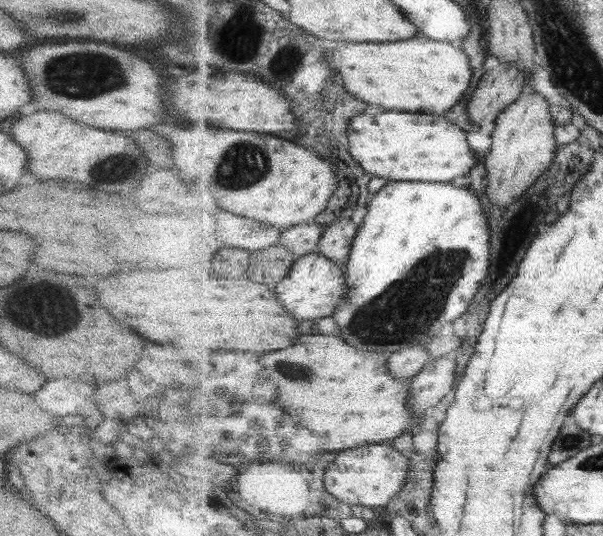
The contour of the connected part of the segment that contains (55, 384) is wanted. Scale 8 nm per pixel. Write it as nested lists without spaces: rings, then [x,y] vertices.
[[[62,376],[60,378],[44,381],[44,384],[41,384],[39,389],[33,392],[33,401],[40,406],[42,410],[56,417],[66,416],[67,414],[84,414],[91,425],[100,424],[104,416],[97,409],[93,401],[93,392],[95,388],[95,385],[86,384],[81,380],[72,380],[71,377]]]

